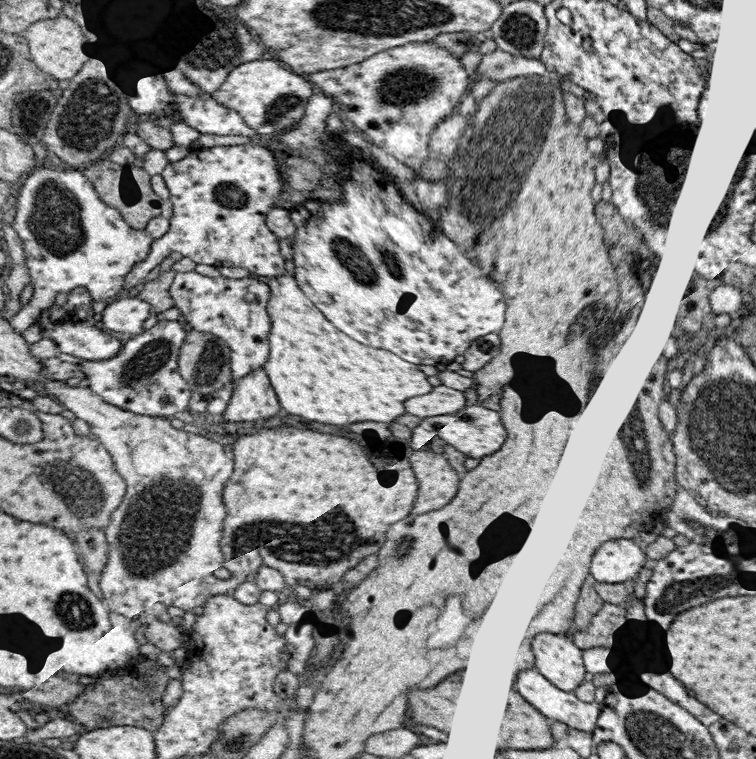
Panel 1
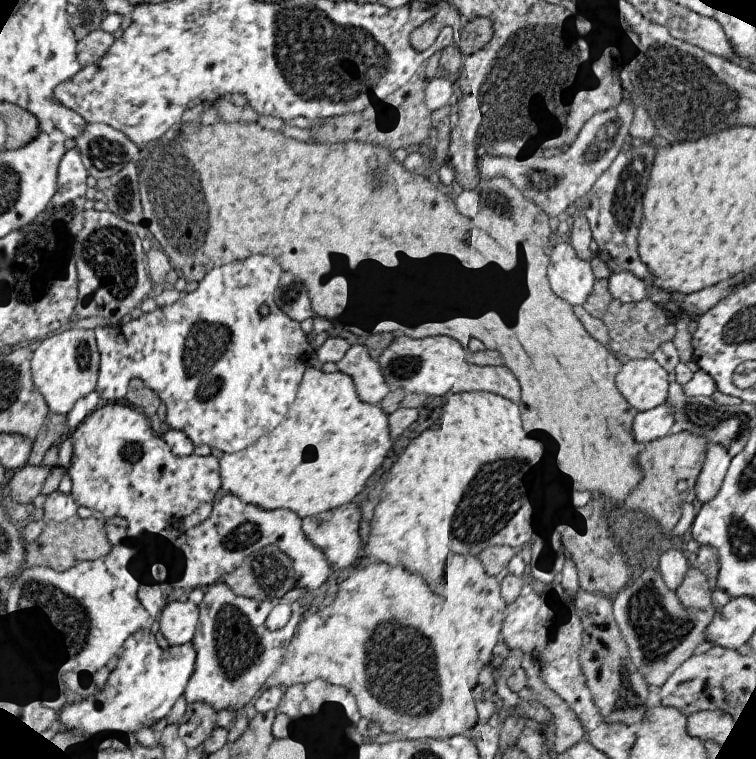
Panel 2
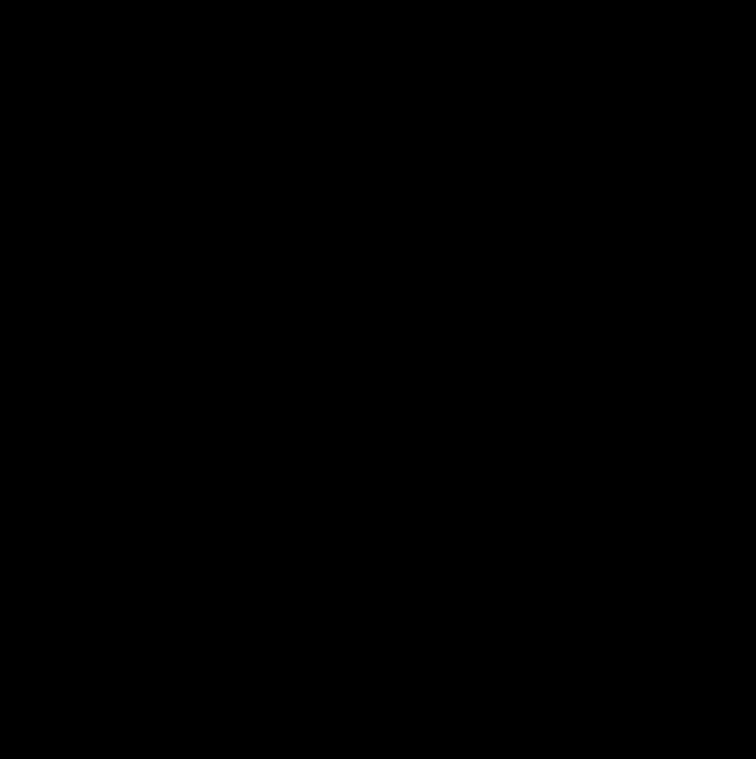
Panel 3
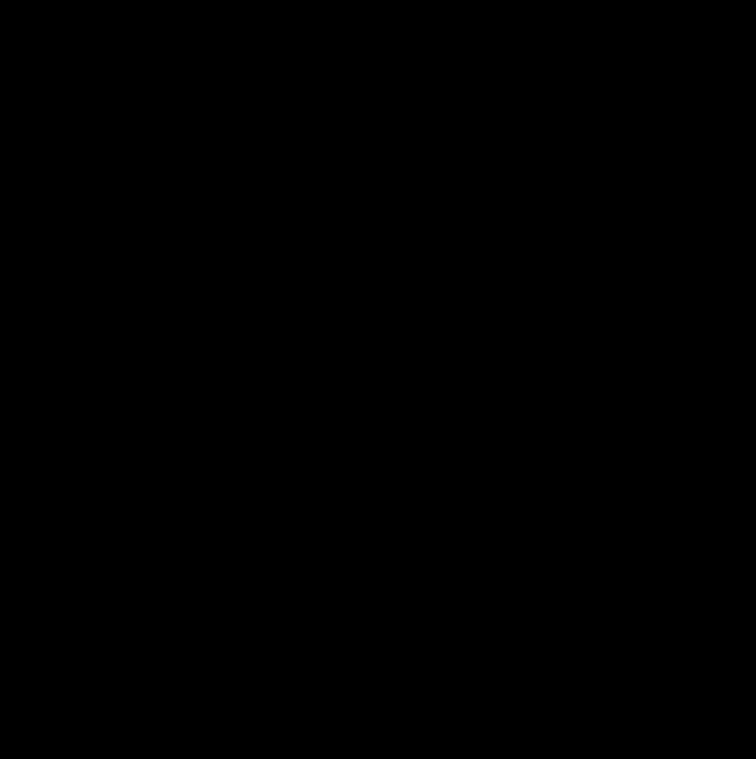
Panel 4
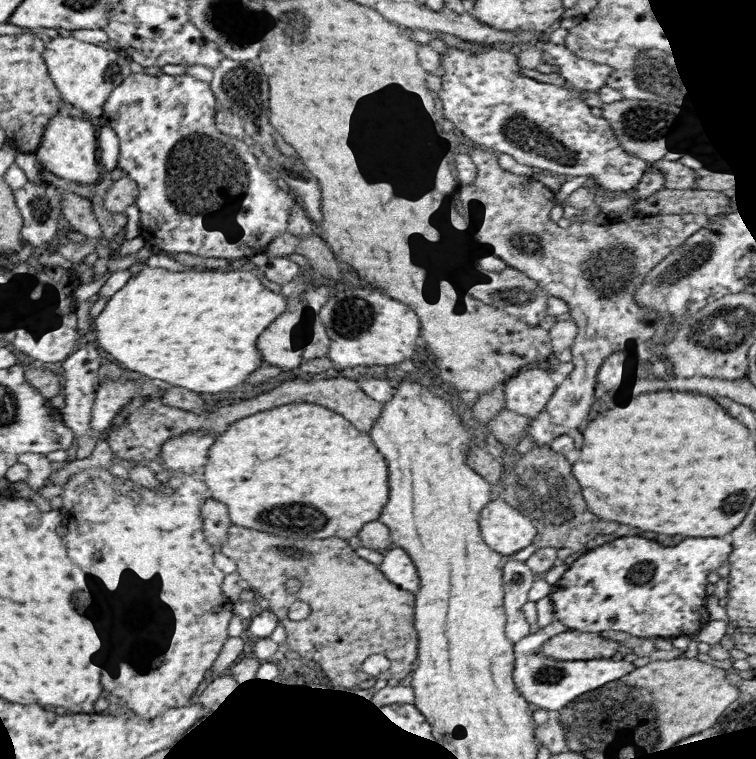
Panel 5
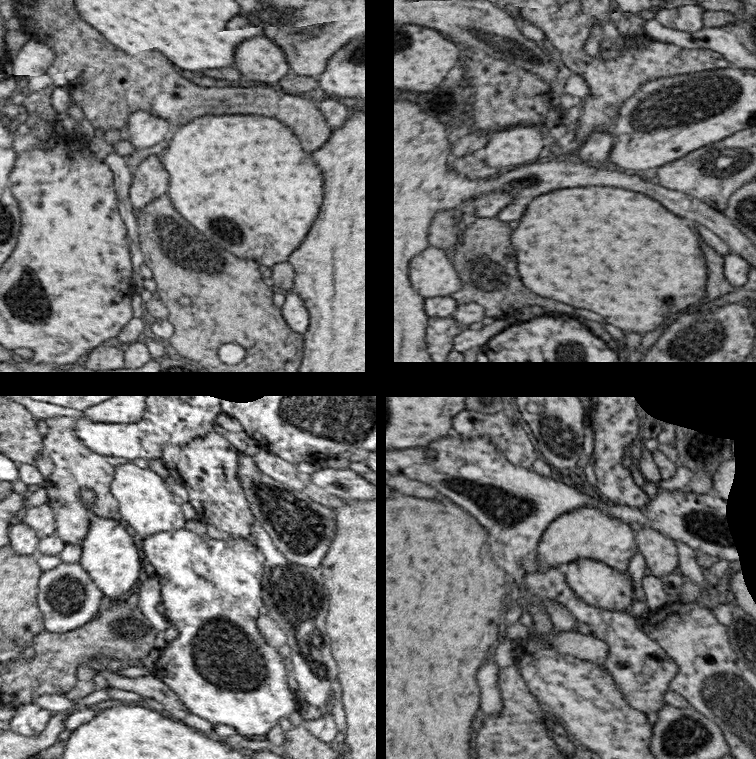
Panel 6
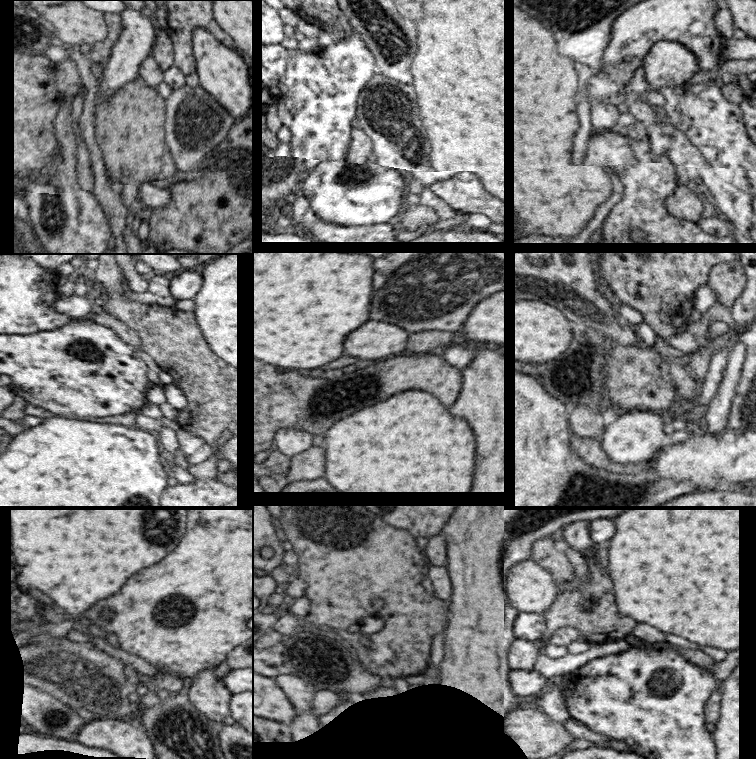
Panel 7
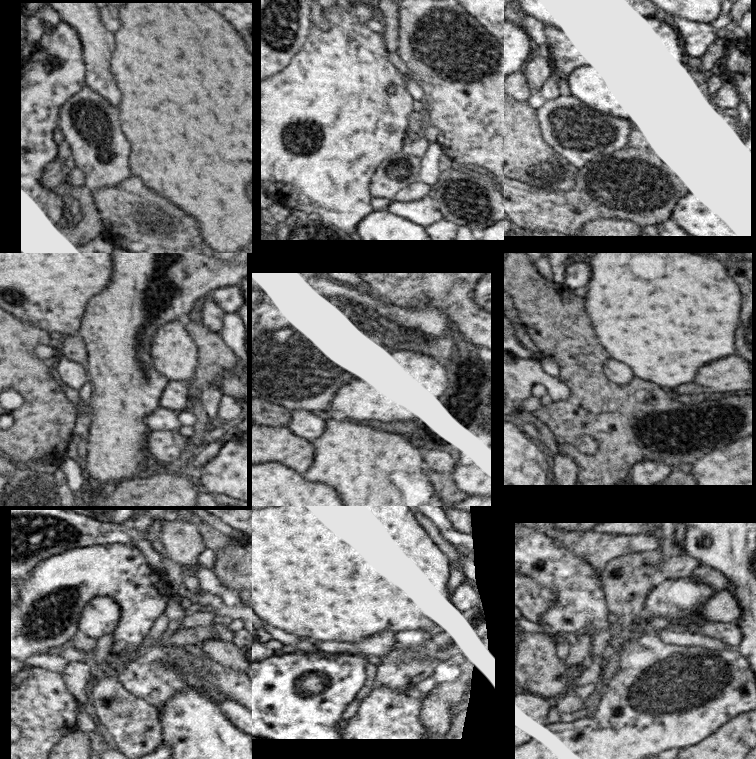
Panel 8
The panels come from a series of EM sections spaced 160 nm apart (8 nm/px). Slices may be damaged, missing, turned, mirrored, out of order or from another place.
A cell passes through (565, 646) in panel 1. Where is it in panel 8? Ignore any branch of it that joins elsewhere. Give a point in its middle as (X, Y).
(174, 356)

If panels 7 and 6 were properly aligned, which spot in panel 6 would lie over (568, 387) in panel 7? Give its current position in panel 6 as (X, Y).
(453, 102)

